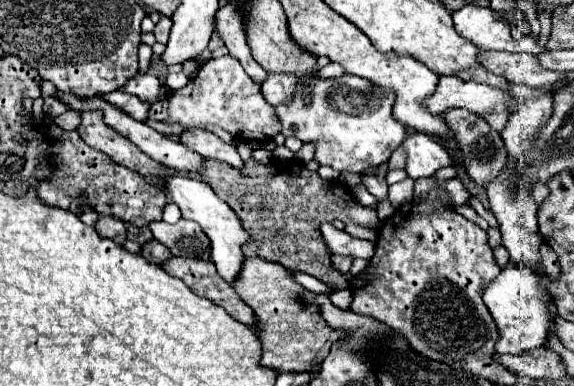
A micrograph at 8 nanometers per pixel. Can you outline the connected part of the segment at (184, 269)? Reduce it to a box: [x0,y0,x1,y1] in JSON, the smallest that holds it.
[163,257,257,329]

